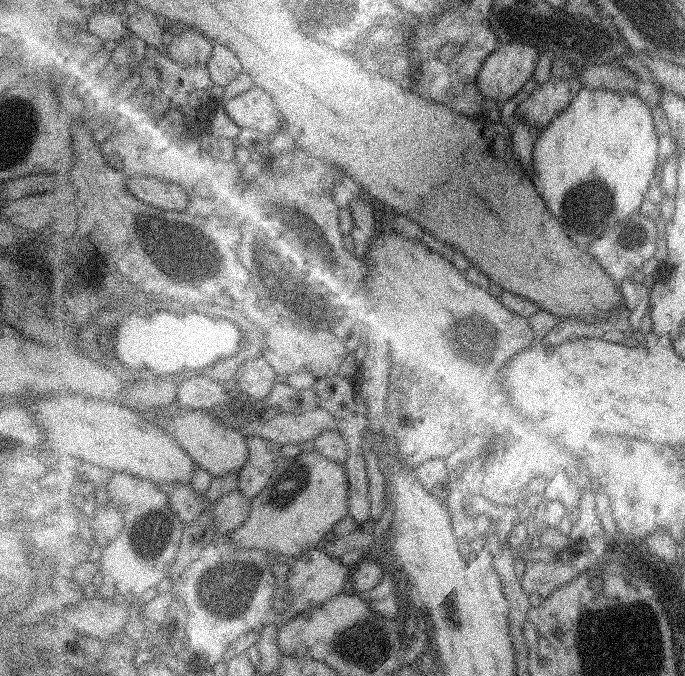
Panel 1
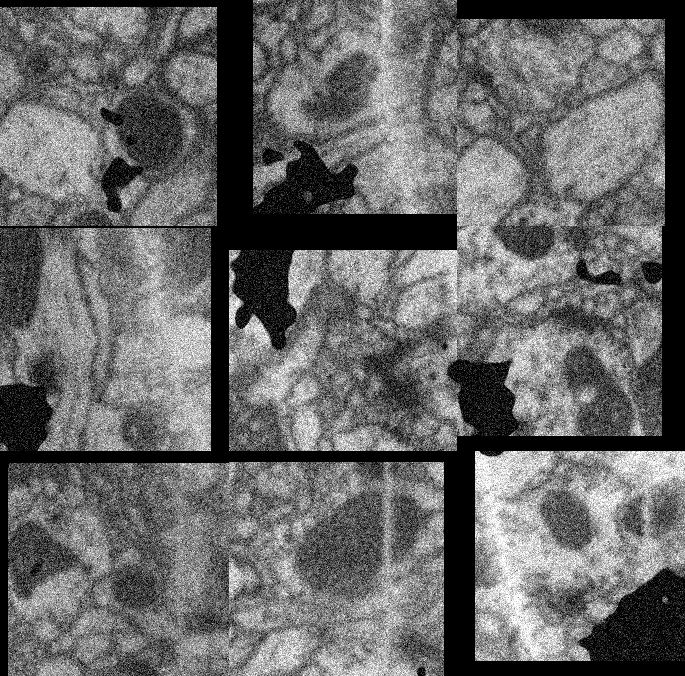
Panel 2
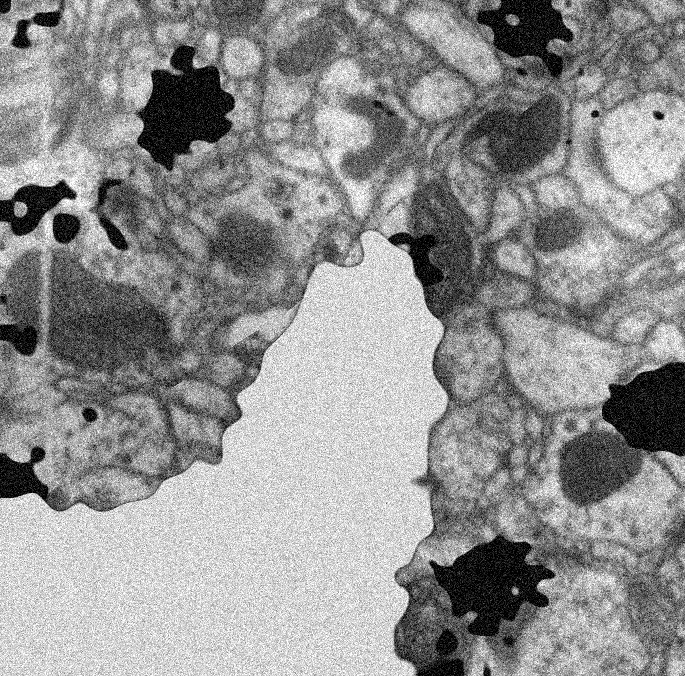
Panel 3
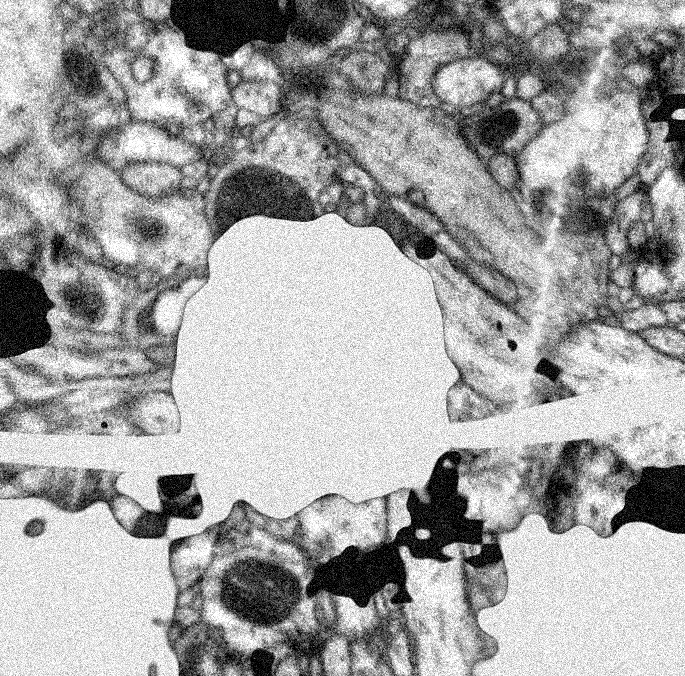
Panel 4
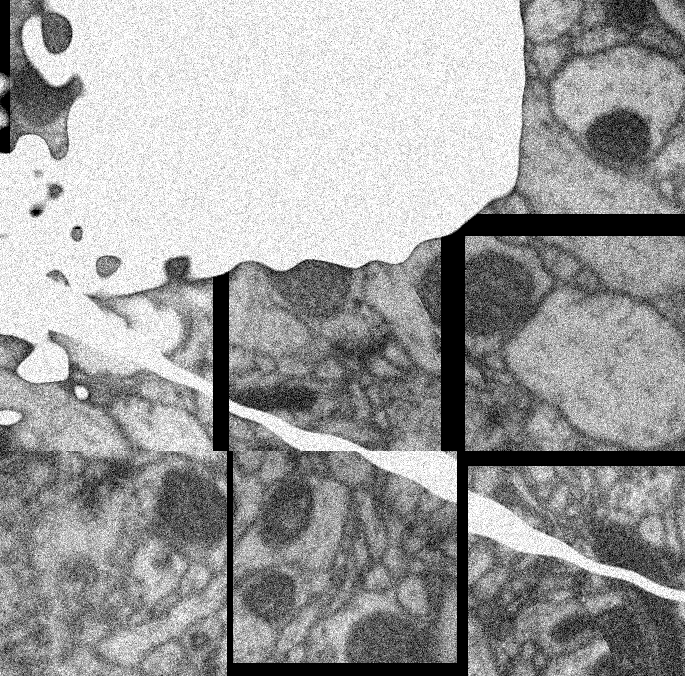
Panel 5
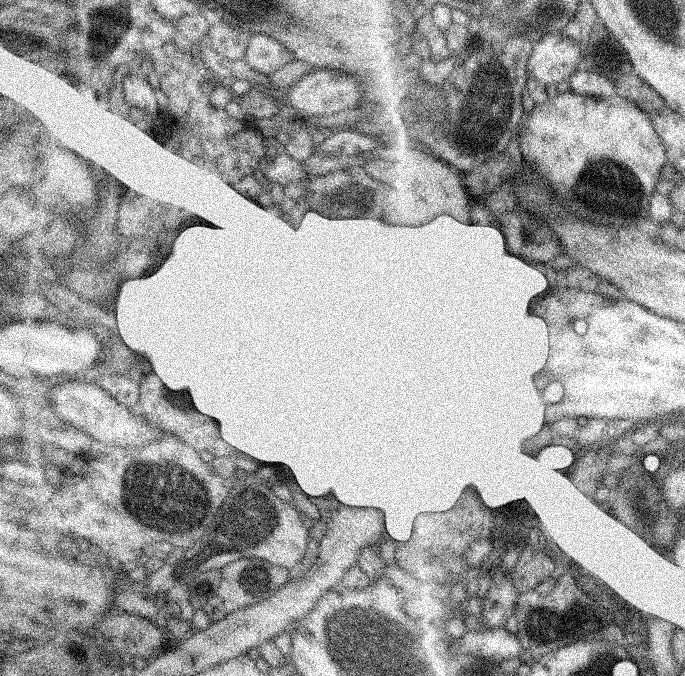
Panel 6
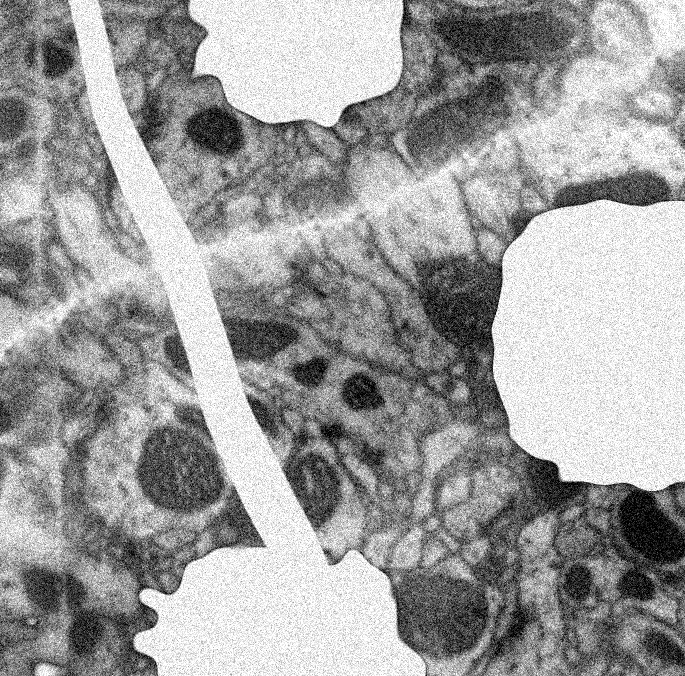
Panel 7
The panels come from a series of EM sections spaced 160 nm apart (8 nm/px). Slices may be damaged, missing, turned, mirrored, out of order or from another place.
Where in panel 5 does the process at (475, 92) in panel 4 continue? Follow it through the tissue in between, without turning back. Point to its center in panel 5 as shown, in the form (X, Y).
(556, 10)

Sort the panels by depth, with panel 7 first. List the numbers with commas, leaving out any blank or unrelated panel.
7, 6, 5, 1, 4, 2, 3

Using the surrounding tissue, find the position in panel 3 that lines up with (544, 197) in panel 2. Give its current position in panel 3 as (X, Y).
(587, 405)

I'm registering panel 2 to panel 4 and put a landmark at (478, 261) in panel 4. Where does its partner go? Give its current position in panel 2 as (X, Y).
(596, 53)

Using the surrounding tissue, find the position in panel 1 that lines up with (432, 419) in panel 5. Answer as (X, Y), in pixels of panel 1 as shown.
(433, 425)

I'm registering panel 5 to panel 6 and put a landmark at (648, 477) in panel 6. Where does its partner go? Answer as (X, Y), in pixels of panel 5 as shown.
(620, 497)

